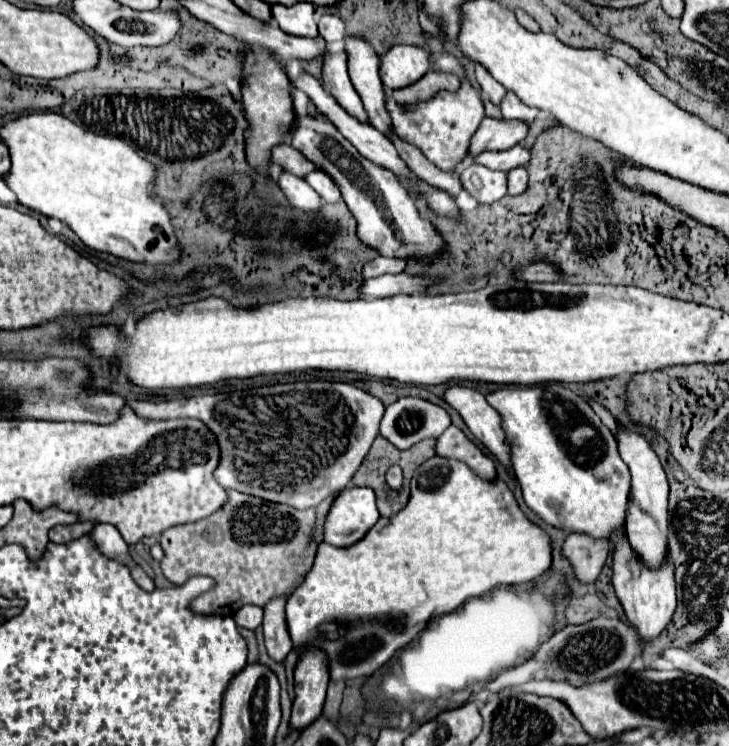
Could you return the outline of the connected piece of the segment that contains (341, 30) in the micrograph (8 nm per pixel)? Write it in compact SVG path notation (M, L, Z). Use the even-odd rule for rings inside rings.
M324 14L318 20L318 32L326 42L338 42L338 40L344 40L344 36L346 36L344 22L332 14Z

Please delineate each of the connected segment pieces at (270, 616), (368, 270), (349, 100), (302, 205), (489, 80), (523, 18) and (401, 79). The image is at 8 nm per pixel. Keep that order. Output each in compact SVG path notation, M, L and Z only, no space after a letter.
M286 596L270 600L264 606L264 624L262 624L264 640L266 640L268 656L274 662L284 662L288 652L292 650L292 640L284 624L284 602L286 602Z
M378 256L372 262L364 264L362 278L374 278L374 276L382 276L382 274L400 274L404 270L404 266L406 266L406 260Z
M328 50L328 60L324 60L322 78L324 78L324 88L328 88L328 92L336 98L336 102L344 110L354 118L358 118L362 124L368 124L368 114L364 112L364 104L348 78L344 50L340 52Z
M282 170L278 176L278 186L294 208L310 214L318 214L322 210L320 196L306 184L304 178L296 178L290 172Z
M474 64L474 68L476 68L476 80L478 80L482 92L484 92L494 104L500 104L500 100L502 100L504 94L506 94L506 88L504 88L500 82L496 82L496 80L492 78L492 74L490 74L482 64Z
M516 10L516 18L518 18L518 22L520 22L526 30L530 30L530 32L540 32L538 22L536 22L530 14L526 14L524 10Z
M392 46L380 62L380 78L388 90L410 86L428 70L428 54L418 46Z

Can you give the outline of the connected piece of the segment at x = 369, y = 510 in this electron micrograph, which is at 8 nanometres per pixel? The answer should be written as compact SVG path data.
M344 488L334 498L328 516L324 518L324 542L332 546L352 546L380 518L372 488Z

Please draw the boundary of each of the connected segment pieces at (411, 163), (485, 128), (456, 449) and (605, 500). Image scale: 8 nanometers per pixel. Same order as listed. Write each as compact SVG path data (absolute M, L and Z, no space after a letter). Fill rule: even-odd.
M390 132L390 142L394 144L394 148L398 150L400 158L408 164L408 168L412 168L412 172L416 172L416 176L420 176L424 182L432 184L434 188L446 188L448 192L452 192L452 196L460 194L460 180L458 180L458 172L444 172L440 168L436 168L418 148L414 148L412 144L402 142L396 132Z
M484 118L476 136L472 138L472 148L468 158L484 150L508 150L522 142L528 134L528 124L524 120L504 120L504 118Z
M450 426L436 440L436 454L442 456L442 458L452 458L452 460L464 462L476 476L480 476L486 482L492 482L496 478L494 462L488 456L484 456L474 446L474 442L470 442L466 438L466 434L456 426Z
M546 384L534 388L508 386L488 394L486 400L502 416L506 440L512 448L514 472L522 486L526 506L554 528L586 534L594 540L608 540L610 552L614 552L614 536L626 534L630 472L620 458L616 438L594 414L590 404L560 384Z

